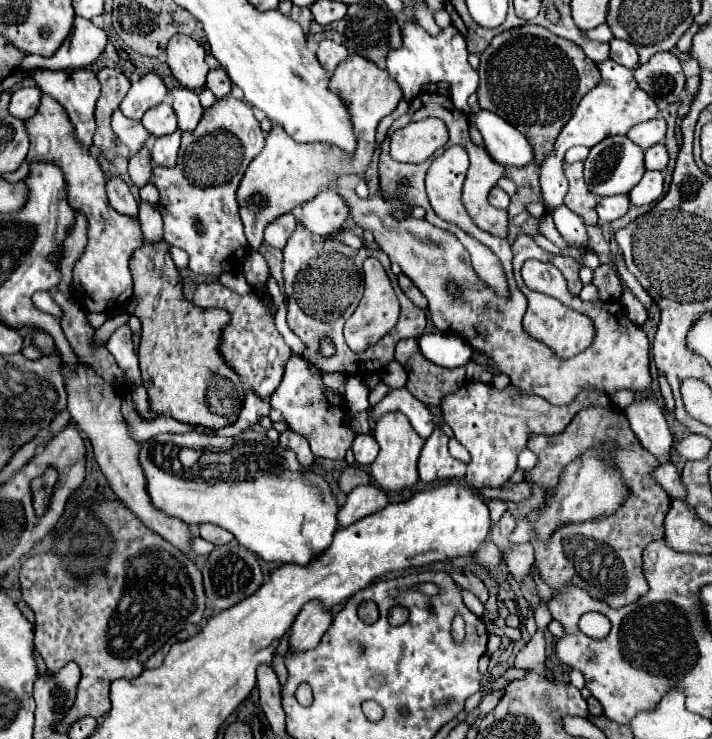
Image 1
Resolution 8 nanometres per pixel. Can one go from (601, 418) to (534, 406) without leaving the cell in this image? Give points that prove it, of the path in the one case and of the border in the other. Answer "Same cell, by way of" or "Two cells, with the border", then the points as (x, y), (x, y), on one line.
Two cells, with the border (527, 448), (529, 434), (557, 435), (563, 433), (564, 429), (568, 427), (572, 419), (581, 410), (593, 406), (607, 409), (611, 404)

